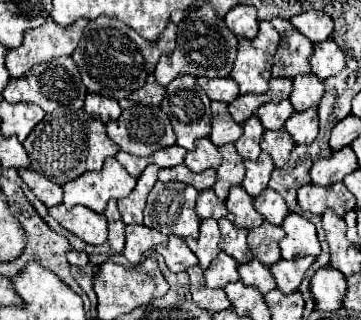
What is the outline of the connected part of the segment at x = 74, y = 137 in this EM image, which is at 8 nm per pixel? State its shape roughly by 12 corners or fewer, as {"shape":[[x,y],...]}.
{"shape":[[84,109],[48,113],[22,145],[64,185],[120,151]]}

